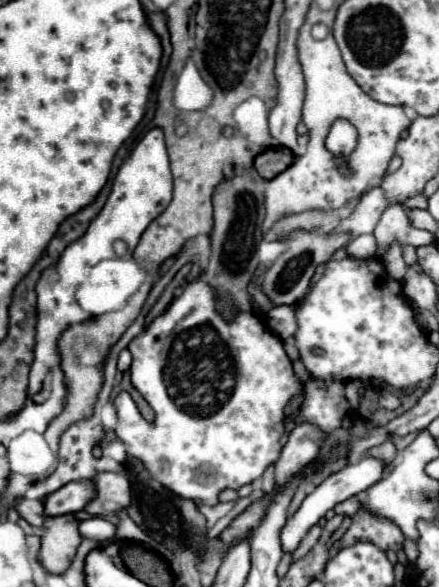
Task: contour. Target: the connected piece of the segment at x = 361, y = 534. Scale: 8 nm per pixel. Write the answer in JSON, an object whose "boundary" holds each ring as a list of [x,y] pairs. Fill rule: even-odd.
{"boundary":[[[364,507],[358,509],[358,513],[352,517],[352,525],[340,539],[340,547],[350,547],[358,541],[370,541],[382,551],[398,551],[404,547],[404,535],[402,531],[380,517],[374,517],[364,511]]]}

